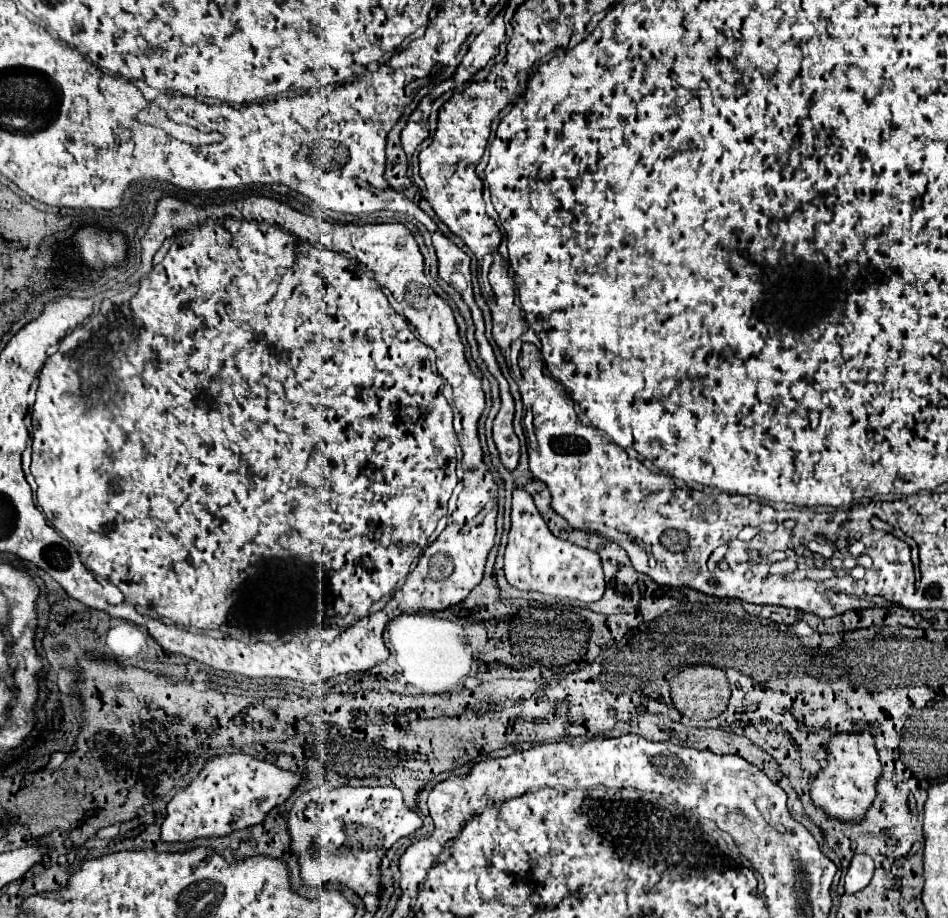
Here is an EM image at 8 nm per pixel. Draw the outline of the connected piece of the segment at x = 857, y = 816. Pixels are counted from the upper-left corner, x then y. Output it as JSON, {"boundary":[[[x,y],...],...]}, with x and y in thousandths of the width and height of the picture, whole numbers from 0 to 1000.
{"boundary":[[[916,797],[911,800],[882,800],[871,810],[876,817],[873,834],[865,839],[857,854],[857,871],[861,878],[869,880],[876,889],[882,889],[892,895],[905,895],[911,891],[911,885],[920,876],[924,861],[922,854],[928,845],[928,828],[922,815],[922,806]]]}

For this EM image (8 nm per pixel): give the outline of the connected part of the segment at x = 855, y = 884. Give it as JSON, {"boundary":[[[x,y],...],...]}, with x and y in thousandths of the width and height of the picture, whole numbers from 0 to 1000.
{"boundary":[[[902,930],[890,956],[892,972],[905,972],[921,955],[923,941],[915,930]]]}

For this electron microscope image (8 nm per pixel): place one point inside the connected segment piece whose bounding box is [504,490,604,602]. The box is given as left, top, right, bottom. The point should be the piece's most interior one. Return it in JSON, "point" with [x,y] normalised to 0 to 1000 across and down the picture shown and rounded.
{"point":[564,611]}

